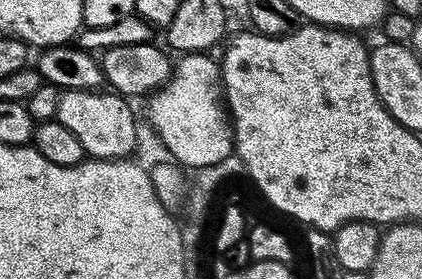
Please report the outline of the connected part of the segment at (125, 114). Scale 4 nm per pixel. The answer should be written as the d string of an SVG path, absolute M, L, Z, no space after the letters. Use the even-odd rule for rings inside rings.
M68 89L60 95L60 107L56 120L84 147L86 157L99 161L126 159L138 145L138 125L134 122L134 113L130 110L131 102L113 91Z

